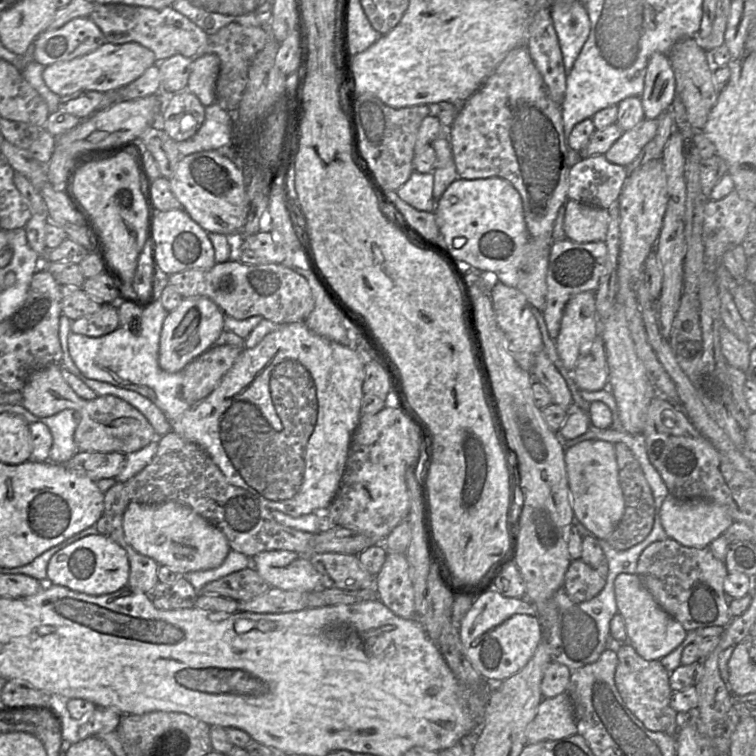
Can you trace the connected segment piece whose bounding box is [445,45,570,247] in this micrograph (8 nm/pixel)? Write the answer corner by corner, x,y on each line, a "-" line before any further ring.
527,45
512,50
495,72
460,107
453,124
445,129
454,162
462,179
500,177
508,180
521,195
524,218
532,241
554,243
552,231
560,207
568,200
568,147
564,138
562,107
548,94

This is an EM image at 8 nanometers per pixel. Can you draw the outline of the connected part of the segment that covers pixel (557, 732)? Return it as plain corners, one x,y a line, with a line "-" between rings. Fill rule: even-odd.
567,692
543,698
527,729
527,744
567,738
577,734
574,704

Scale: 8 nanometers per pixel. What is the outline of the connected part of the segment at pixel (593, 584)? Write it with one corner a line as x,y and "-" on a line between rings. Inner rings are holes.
580,558
570,563
563,588
573,602
580,603
598,595
605,584
606,578

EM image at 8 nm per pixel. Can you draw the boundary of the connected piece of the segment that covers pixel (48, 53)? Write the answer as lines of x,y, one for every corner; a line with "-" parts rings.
77,17
37,37
33,42
33,61
44,66
66,62
91,53
106,42
101,29
89,17

